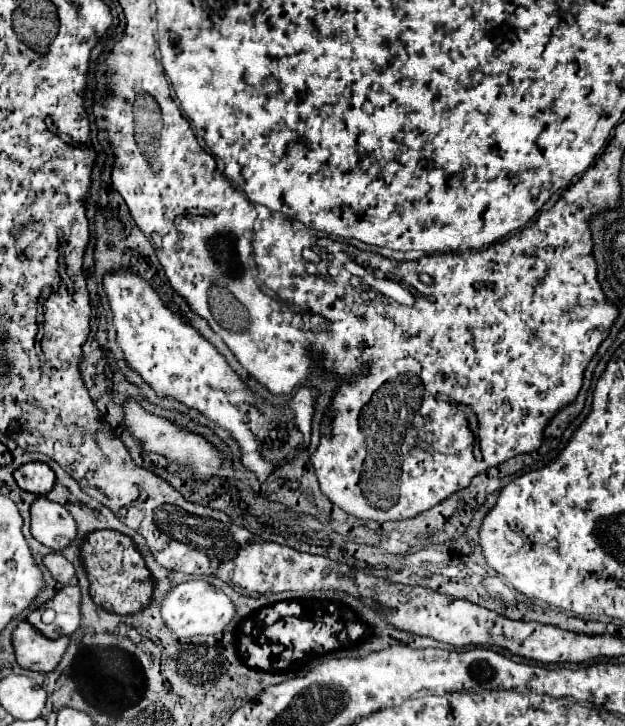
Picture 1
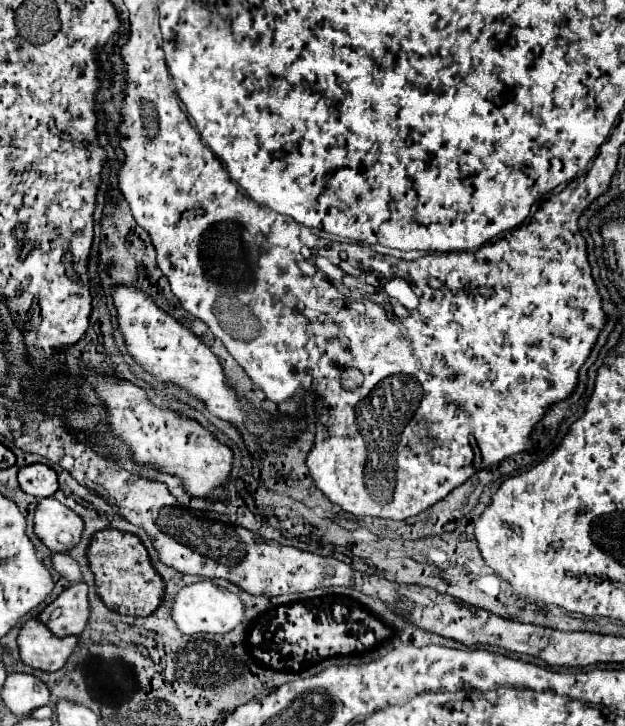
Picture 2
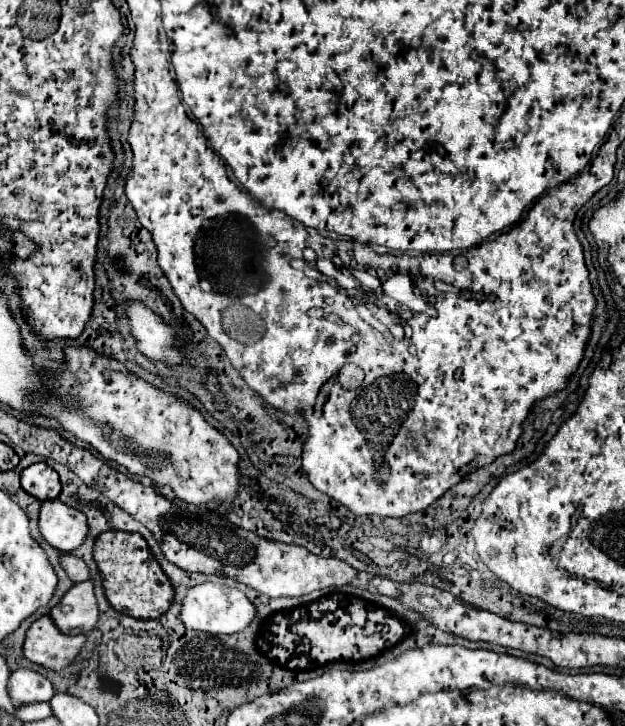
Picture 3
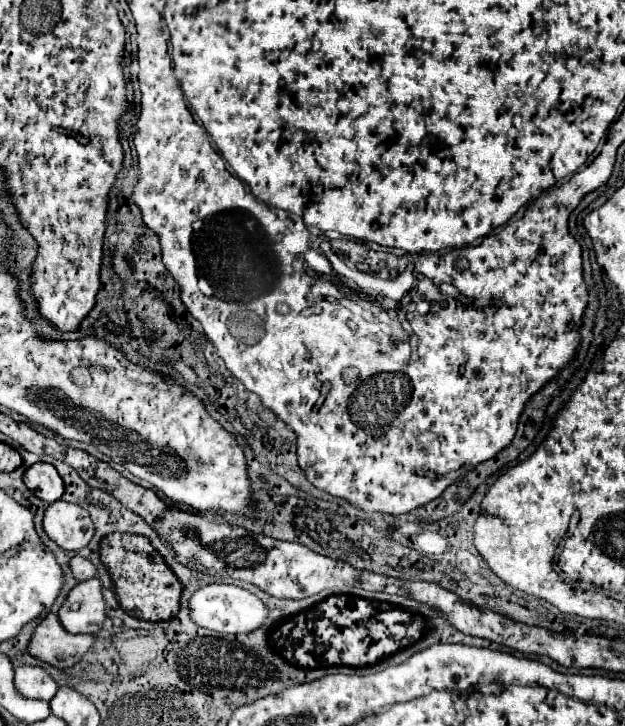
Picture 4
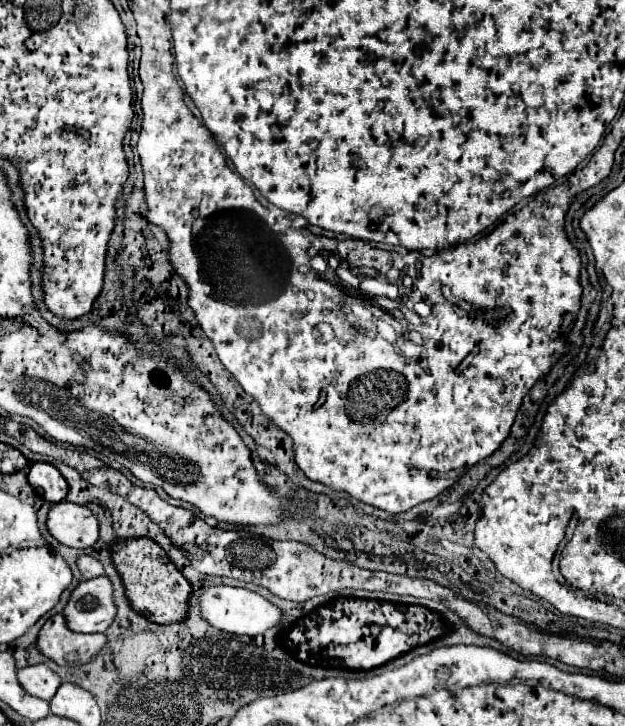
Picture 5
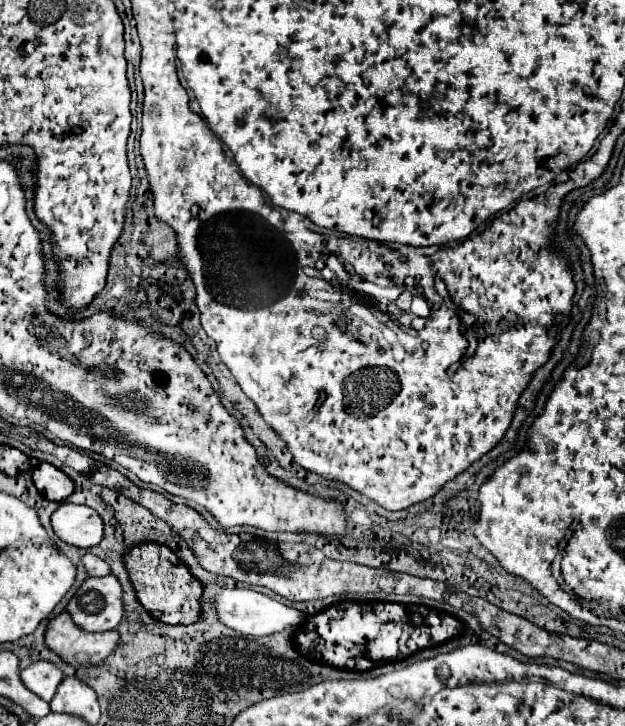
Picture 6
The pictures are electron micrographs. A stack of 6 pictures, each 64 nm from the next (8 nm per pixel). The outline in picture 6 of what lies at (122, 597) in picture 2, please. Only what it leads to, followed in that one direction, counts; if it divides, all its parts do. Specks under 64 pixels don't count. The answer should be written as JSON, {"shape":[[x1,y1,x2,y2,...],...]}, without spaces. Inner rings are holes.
{"shape":[[148,542,134,546,126,556,132,584,136,586,140,604,164,624,194,624,202,616,202,582,188,570,188,566,168,546]]}

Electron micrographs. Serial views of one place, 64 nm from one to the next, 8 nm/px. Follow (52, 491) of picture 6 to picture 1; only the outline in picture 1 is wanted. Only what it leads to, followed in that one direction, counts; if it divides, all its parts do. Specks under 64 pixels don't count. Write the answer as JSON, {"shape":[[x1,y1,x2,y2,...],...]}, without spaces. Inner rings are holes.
{"shape":[[30,462,30,464,22,464,16,472,14,478,18,482,18,486,26,492,32,492,36,496,44,496,54,488,54,472,50,470,48,464,44,462]]}

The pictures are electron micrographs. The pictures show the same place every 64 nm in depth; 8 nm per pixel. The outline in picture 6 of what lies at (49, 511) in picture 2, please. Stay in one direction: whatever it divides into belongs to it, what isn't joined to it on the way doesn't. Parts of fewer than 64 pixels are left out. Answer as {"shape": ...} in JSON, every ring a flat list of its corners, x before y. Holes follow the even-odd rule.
{"shape":[[64,502,52,514,54,532,68,544,78,548,92,548,104,536,104,522,100,514,88,506]]}

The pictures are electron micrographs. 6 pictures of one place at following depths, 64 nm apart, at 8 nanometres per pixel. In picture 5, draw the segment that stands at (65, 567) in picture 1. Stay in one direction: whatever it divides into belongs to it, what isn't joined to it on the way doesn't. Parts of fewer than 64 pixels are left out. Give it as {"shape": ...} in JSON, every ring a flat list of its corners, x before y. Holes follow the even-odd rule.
{"shape":[[82,554,82,556,78,558,78,568,80,568,80,572,82,572,82,576,84,576,86,580,104,574,104,566,102,566,96,558,92,558,92,556,88,556,88,554]]}

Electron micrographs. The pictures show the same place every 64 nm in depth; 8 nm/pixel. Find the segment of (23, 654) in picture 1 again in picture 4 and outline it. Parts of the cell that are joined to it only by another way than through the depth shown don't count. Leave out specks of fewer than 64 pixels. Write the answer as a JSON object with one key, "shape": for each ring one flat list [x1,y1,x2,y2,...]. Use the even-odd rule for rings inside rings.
{"shape":[[48,614,34,630,28,652,56,668,72,668,92,648,96,636,70,634,64,630,56,614]]}

